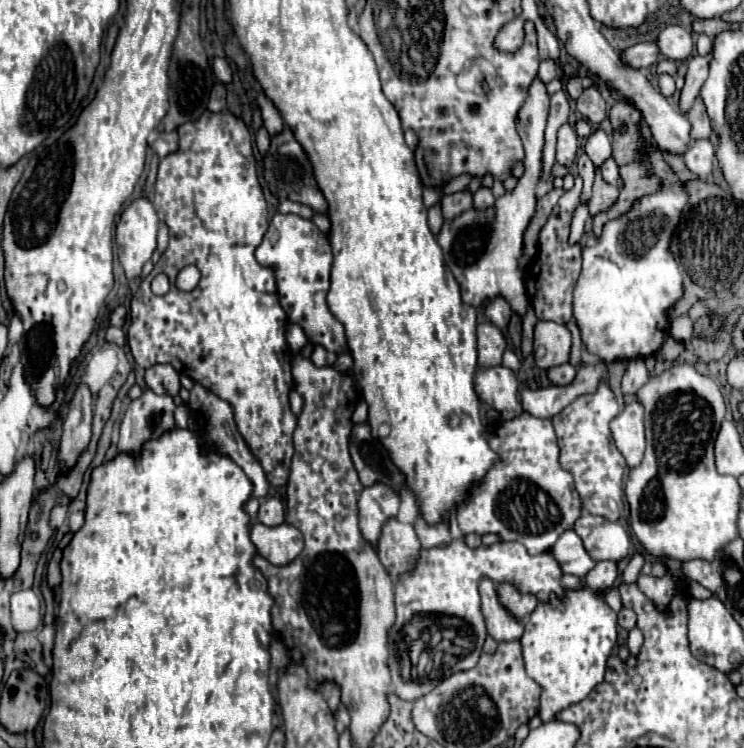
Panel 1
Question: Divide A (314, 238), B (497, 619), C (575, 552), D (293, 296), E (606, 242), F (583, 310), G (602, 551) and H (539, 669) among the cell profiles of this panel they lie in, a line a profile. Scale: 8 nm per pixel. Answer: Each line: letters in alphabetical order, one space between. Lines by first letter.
A D
B
C
E F
G
H

